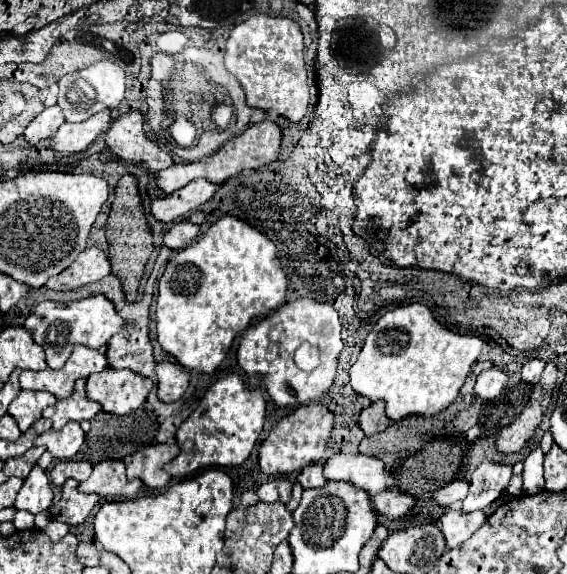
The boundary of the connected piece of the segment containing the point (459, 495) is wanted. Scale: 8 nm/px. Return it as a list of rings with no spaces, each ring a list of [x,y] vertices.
[[[453,480],[451,484],[443,486],[441,490],[435,492],[435,502],[441,506],[449,506],[457,500],[463,500],[469,492],[469,482],[467,480]]]

